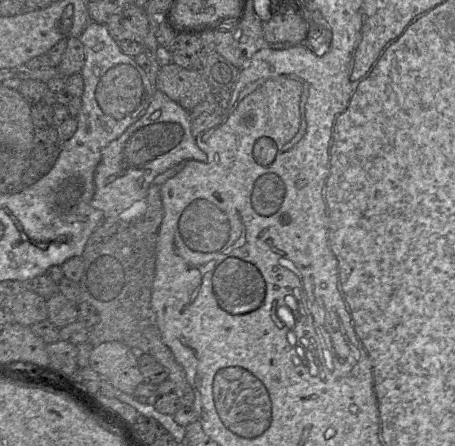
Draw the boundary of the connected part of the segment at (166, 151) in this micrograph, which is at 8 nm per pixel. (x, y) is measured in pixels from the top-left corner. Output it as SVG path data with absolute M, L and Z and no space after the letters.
M155 90L143 116L103 149L94 173L92 207L101 210L105 218L118 218L134 202L146 198L149 186L157 175L179 162L207 161L207 155L195 142L191 124L187 110L162 91Z

